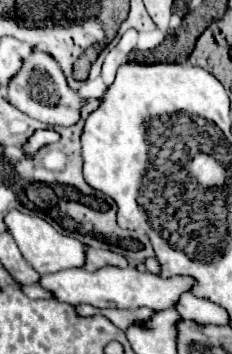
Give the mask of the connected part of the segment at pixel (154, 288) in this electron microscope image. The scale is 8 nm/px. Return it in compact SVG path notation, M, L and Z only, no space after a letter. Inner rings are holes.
M132 266L126 268L100 268L96 272L86 272L84 268L70 268L70 270L60 270L54 274L44 274L40 276L38 284L52 294L58 302L68 302L68 304L90 304L96 308L142 308L148 306L154 312L174 308L178 304L178 298L182 292L190 290L194 280L188 276L174 276L174 278L160 278L150 272L138 272Z

